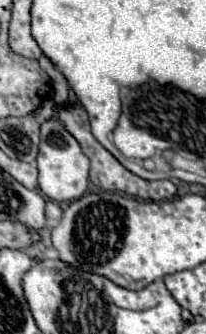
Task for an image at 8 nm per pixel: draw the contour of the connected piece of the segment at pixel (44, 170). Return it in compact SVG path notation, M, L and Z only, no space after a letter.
M44 121L40 129L40 151L36 157L38 167L38 187L40 191L56 203L62 201L76 201L86 193L88 187L88 167L90 161L82 153L78 141L62 127L60 121Z

